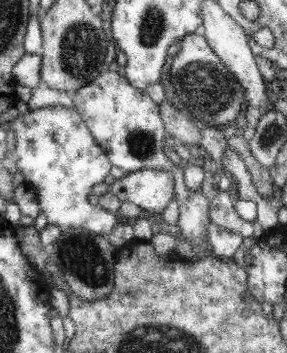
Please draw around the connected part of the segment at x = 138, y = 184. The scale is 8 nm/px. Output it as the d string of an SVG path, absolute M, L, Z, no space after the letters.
M145 168L115 179L110 192L122 203L141 207L144 215L159 216L174 198L173 179L171 171Z

